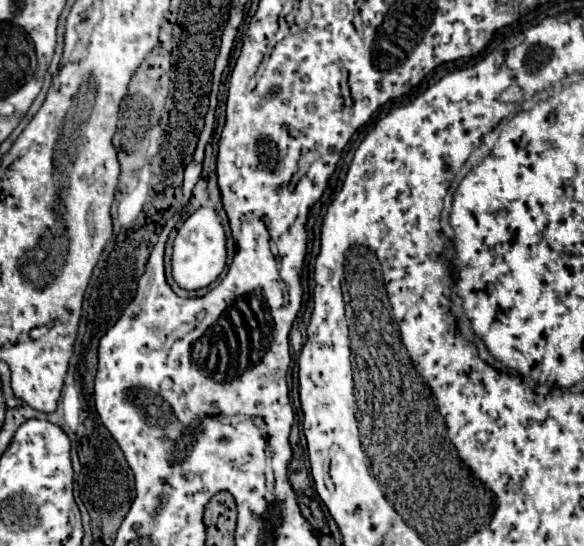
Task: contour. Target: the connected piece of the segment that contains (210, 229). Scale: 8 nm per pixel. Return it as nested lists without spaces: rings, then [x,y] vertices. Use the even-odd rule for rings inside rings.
[[[212,204],[198,208],[178,230],[172,254],[172,276],[186,290],[210,286],[226,266],[226,232]]]

